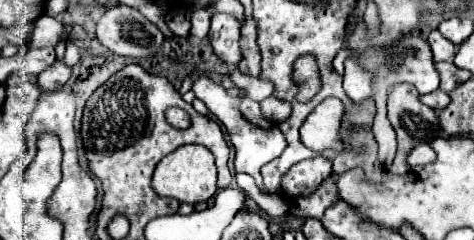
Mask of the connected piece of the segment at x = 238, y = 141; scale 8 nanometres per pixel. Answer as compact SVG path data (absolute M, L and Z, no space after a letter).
M201 73L193 81L193 93L195 93L197 99L201 99L207 105L209 113L213 113L225 125L225 129L227 129L227 133L231 137L231 143L233 143L233 147L237 151L237 155L235 155L235 171L237 173L249 173L255 179L259 191L267 193L263 183L261 183L259 169L265 163L269 163L269 161L281 155L287 146L284 136L279 131L279 127L273 121L263 117L257 101L253 101L249 97L231 97L223 85L215 83L205 73Z

